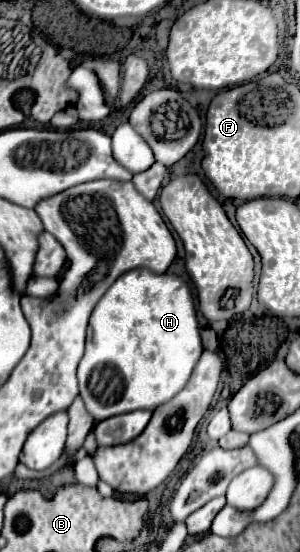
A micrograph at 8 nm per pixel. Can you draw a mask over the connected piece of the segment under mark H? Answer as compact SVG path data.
M145 268L129 270L97 302L87 330L85 356L79 362L77 378L81 398L95 422L133 410L155 410L169 402L187 384L199 356L203 352L200 329L197 328L195 306L187 282L171 274L153 274Z

